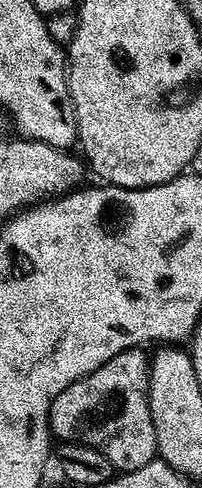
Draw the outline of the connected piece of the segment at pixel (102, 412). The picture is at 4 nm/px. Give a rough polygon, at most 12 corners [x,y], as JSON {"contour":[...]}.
{"contour":[[114,355],[52,403],[51,433],[120,472],[158,454],[150,362]]}

